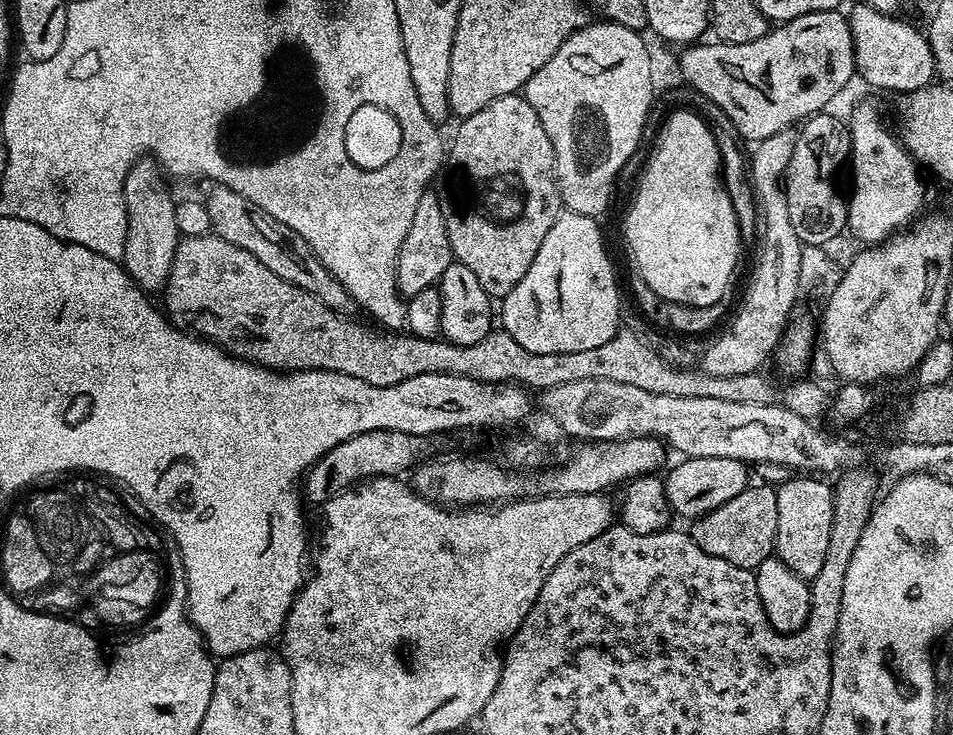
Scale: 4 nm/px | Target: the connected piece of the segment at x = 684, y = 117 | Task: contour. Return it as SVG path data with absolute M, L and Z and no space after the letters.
M672 110L665 115L663 123L660 124L655 133L656 145L650 148L647 153L647 160L643 166L643 171L639 174L638 183L634 188L636 197L632 200L632 205L628 208L628 213L624 216L624 240L628 243L628 252L632 255L634 268L639 271L650 290L661 296L662 299L670 303L689 304L690 306L710 306L714 302L727 297L728 283L732 280L732 275L736 272L736 263L740 260L740 237L739 224L735 218L734 206L724 188L724 181L721 177L721 161L719 147L716 144L715 134L709 123L700 114L692 110Z

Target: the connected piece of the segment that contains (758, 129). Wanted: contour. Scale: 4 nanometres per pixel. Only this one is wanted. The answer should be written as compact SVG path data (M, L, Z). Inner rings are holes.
M843 11L834 12L815 12L814 14L802 14L798 18L787 22L780 22L775 25L766 35L758 38L754 42L742 42L741 44L721 44L719 42L711 42L712 44L704 44L705 42L696 42L691 46L685 47L684 52L680 56L680 76L679 78L685 85L693 87L696 91L710 98L722 110L725 117L729 119L732 132L737 137L745 136L749 142L757 140L765 140L770 138L770 134L778 134L779 132L789 131L793 127L792 123L803 122L810 116L816 115L818 112L825 111L829 107L828 103L851 82L852 76L857 75L856 59L854 58L854 38L850 34L850 26L848 25L847 15Z

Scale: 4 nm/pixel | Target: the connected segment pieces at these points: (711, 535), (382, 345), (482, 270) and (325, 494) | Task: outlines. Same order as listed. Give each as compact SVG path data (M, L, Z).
M760 482L757 488L749 486L730 502L722 502L713 512L708 512L695 521L690 535L697 546L714 554L714 558L726 558L734 566L755 569L773 555L778 534L778 498L771 483Z
M209 234L206 236L185 236L181 239L178 250L174 254L174 262L172 269L168 275L168 279L162 289L164 295L163 307L166 309L167 315L170 317L173 324L177 328L185 329L205 340L210 340L214 344L219 344L221 348L227 350L229 353L235 354L242 360L251 360L254 364L260 364L264 368L271 368L278 372L301 372L304 368L321 368L322 370L330 370L331 372L341 372L342 374L350 374L350 378L362 378L362 382L370 382L370 386L394 386L398 382L402 382L406 378L414 378L418 374L430 374L431 372L445 372L446 374L458 374L466 378L474 378L481 380L483 384L518 384L529 390L545 390L554 386L561 386L562 383L581 381L583 379L609 379L615 382L626 382L626 386L639 386L641 390L650 390L654 394L670 394L671 396L689 396L690 398L722 398L726 402L758 402L759 404L775 404L777 400L783 404L786 410L794 410L794 414L802 414L802 418L816 422L819 421L819 416L829 411L830 396L820 384L815 384L809 378L796 378L781 390L780 396L776 396L776 388L770 381L764 377L760 372L751 372L750 374L734 374L733 376L715 376L703 370L681 370L672 368L664 361L663 358L657 354L654 349L648 344L647 339L643 335L639 336L636 332L624 332L625 330L618 330L614 334L614 338L610 338L610 342L602 342L602 346L594 346L591 350L574 350L573 352L563 352L562 354L534 354L534 350L526 350L519 342L514 342L514 338L510 338L510 334L503 330L493 330L486 334L486 338L482 338L482 342L474 342L474 346L458 346L457 344L450 344L443 339L437 338L435 340L419 340L411 334L397 334L395 331L380 331L371 332L364 324L359 324L358 321L352 320L356 318L349 318L347 315L335 312L327 308L322 302L318 302L318 298L314 294L310 294L306 290L302 290L298 286L294 286L290 282L285 282L284 279L278 278L278 274L274 274L267 266L262 266L262 262L258 262L258 258L254 258L254 254L250 254L250 250L242 250L242 246L234 246L234 242L226 242L221 236Z
M520 94L494 98L490 106L482 106L478 114L463 117L459 124L460 129L452 140L452 189L448 192L448 201L443 201L442 204L446 214L446 234L450 234L450 246L455 263L467 266L477 276L482 290L486 290L489 298L503 298L506 294L510 294L510 290L514 290L514 286L518 286L518 282L522 282L522 274L530 270L530 262L534 262L534 254L538 254L538 246L542 246L542 238L550 234L550 226L554 226L554 222L562 215L560 188L556 184L554 146L550 142L550 134L546 134L542 122L538 122L538 114L534 114L534 106L530 106L530 102Z
M374 430L358 434L338 446L334 446L322 458L312 463L302 481L302 496L309 505L323 506L339 492L353 487L374 476L403 477L411 473L421 462L427 462L437 455L440 444L435 435L411 436L394 430Z

